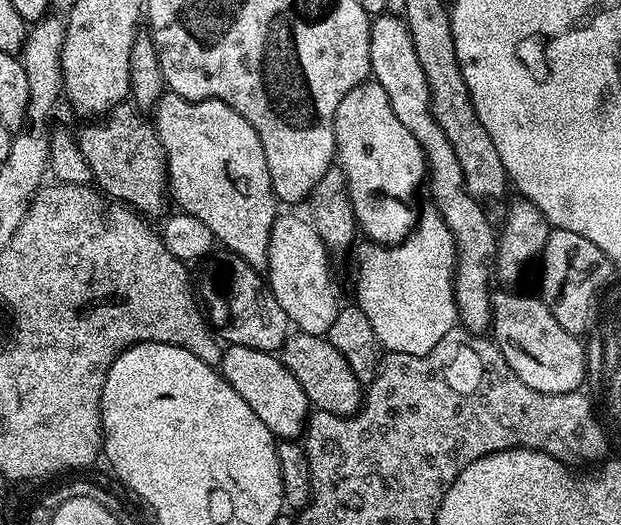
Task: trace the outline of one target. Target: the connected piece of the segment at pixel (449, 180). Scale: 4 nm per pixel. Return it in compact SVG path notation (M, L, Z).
M387 12L372 19L370 30L370 74L382 86L390 99L394 114L408 133L422 146L426 165L426 178L434 198L433 207L446 222L456 240L458 275L456 285L456 318L470 332L484 334L492 322L492 297L488 283L494 280L494 259L498 234L483 205L470 197L462 178L462 168L455 157L454 148L438 126L431 111L431 96L426 74L418 60L408 25L399 16Z

